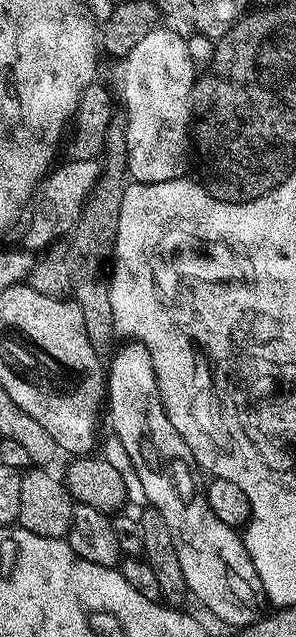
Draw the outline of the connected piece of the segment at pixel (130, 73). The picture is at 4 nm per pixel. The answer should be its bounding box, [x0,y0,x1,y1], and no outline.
[122,26,198,183]

